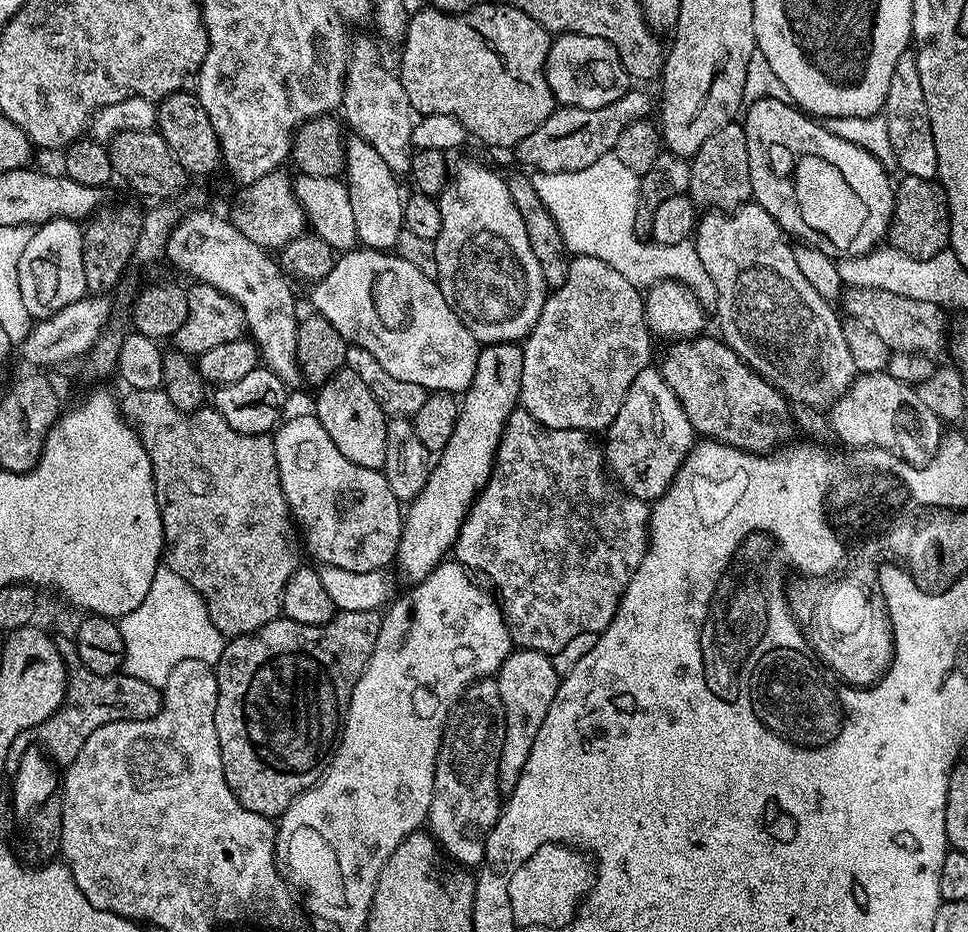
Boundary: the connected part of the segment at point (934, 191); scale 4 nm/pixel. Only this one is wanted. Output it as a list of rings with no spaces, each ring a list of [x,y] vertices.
[[[901,175],[895,185],[896,197],[892,210],[892,221],[888,227],[887,243],[902,250],[912,260],[936,258],[939,252],[949,247],[950,210],[948,195],[936,180]]]

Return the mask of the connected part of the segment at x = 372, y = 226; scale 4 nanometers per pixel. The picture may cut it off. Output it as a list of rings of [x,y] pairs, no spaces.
[[[352,138],[344,146],[343,179],[350,194],[350,207],[354,210],[354,230],[358,230],[358,241],[366,248],[392,250],[404,227],[405,193],[400,193],[397,173],[382,162],[378,150],[370,142]]]

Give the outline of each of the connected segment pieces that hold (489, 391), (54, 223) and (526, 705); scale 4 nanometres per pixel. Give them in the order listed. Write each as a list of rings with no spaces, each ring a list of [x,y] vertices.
[[[516,342],[481,347],[474,378],[462,396],[454,434],[450,434],[450,442],[446,442],[429,467],[422,492],[407,505],[402,516],[404,525],[395,563],[400,564],[400,572],[408,582],[426,579],[453,551],[462,522],[486,486],[506,422],[520,404],[523,353],[523,347]]]
[[[48,220],[39,225],[30,242],[26,242],[26,248],[18,258],[18,290],[22,290],[22,303],[36,320],[45,320],[88,292],[86,274],[82,271],[83,237],[77,221]]]
[[[521,648],[513,650],[504,659],[494,679],[500,695],[504,738],[500,755],[499,781],[501,789],[510,790],[522,774],[522,766],[526,766],[530,746],[534,746],[534,738],[538,738],[538,730],[542,730],[542,722],[546,722],[550,702],[554,702],[562,677],[555,672],[549,653]]]

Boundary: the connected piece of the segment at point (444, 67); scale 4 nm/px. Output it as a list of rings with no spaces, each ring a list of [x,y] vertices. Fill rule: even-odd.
[[[478,2],[470,10],[459,12],[456,16],[451,16],[445,12],[439,12],[437,8],[425,6],[411,13],[406,26],[406,34],[402,41],[404,49],[400,52],[400,68],[398,67],[398,75],[402,82],[402,90],[406,90],[406,98],[410,102],[413,113],[419,114],[421,117],[426,115],[450,115],[465,128],[467,135],[474,138],[477,136],[484,144],[489,144],[492,148],[508,148],[515,149],[518,142],[522,142],[522,138],[526,138],[526,134],[534,134],[534,130],[538,130],[538,126],[542,126],[542,122],[546,122],[546,118],[550,118],[550,114],[557,107],[556,99],[552,97],[552,91],[548,85],[548,75],[544,67],[548,61],[548,48],[553,42],[553,37],[538,22],[534,22],[534,18],[530,18],[530,14],[522,14],[522,10],[514,10],[514,6],[506,6],[503,2],[496,4],[484,4]]]

